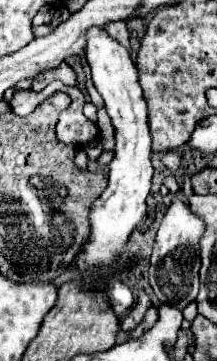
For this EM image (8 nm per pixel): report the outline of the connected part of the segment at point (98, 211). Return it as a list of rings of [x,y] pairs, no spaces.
[[[90,28],[86,32],[86,62],[92,72],[92,82],[106,102],[106,112],[116,130],[114,158],[108,164],[110,182],[104,194],[94,202],[90,212],[90,238],[80,254],[76,266],[82,276],[92,276],[102,270],[112,270],[116,256],[122,252],[130,232],[140,224],[146,214],[146,196],[150,192],[150,180],[154,174],[152,166],[152,136],[148,128],[148,106],[138,82],[138,70],[128,50],[108,36],[102,28]]]

